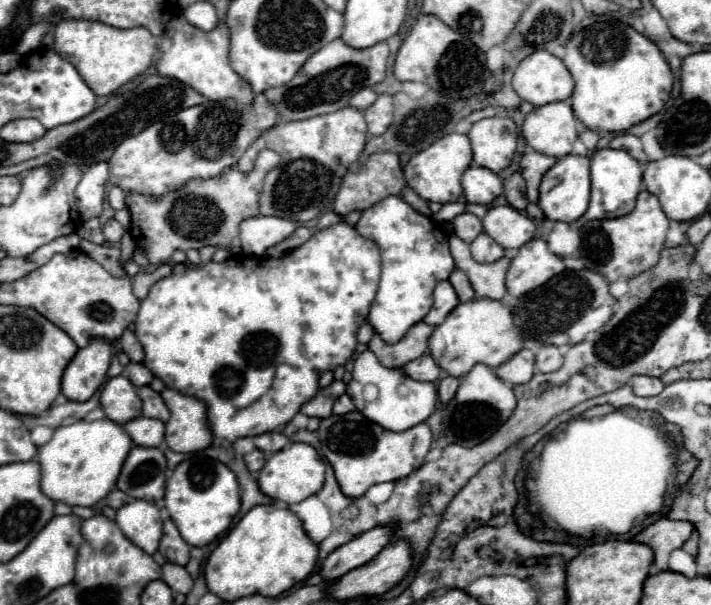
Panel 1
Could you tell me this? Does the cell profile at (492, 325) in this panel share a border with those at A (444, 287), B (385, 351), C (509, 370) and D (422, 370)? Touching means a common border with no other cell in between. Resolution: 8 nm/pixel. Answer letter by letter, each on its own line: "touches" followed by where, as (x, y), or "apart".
A: touches (447, 315)
B: touches (428, 338)
C: touches (511, 357)
D: touches (435, 362)

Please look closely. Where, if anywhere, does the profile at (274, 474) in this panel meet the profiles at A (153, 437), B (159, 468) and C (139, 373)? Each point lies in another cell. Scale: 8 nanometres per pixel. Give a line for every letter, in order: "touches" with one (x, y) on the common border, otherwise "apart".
A: apart
B: apart
C: apart

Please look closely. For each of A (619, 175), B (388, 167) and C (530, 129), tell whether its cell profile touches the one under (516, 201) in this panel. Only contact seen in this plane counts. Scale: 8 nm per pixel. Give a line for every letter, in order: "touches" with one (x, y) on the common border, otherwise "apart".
A: apart
B: apart
C: apart

